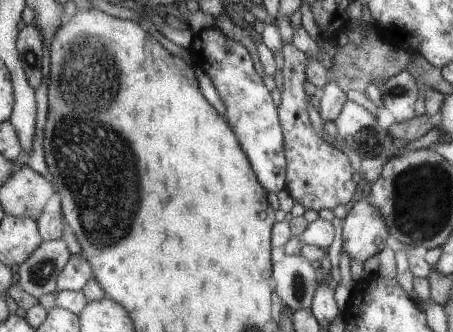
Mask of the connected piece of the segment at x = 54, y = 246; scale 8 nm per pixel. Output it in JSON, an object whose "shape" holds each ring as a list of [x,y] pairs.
{"shape":[[[66,240],[45,241],[20,265],[18,285],[37,299],[57,293],[60,276],[72,256],[70,244]]]}

